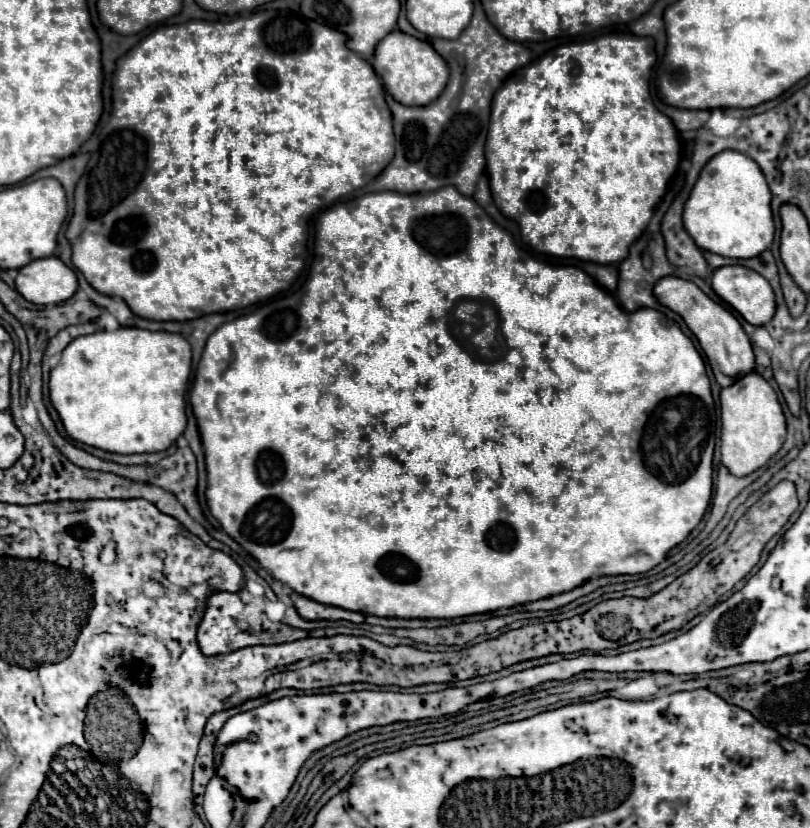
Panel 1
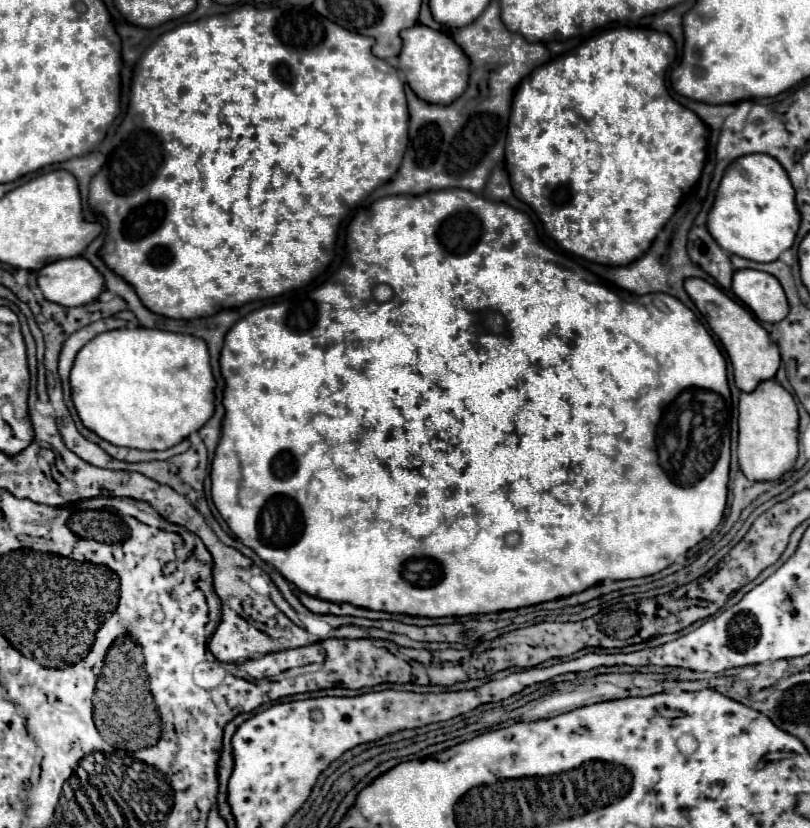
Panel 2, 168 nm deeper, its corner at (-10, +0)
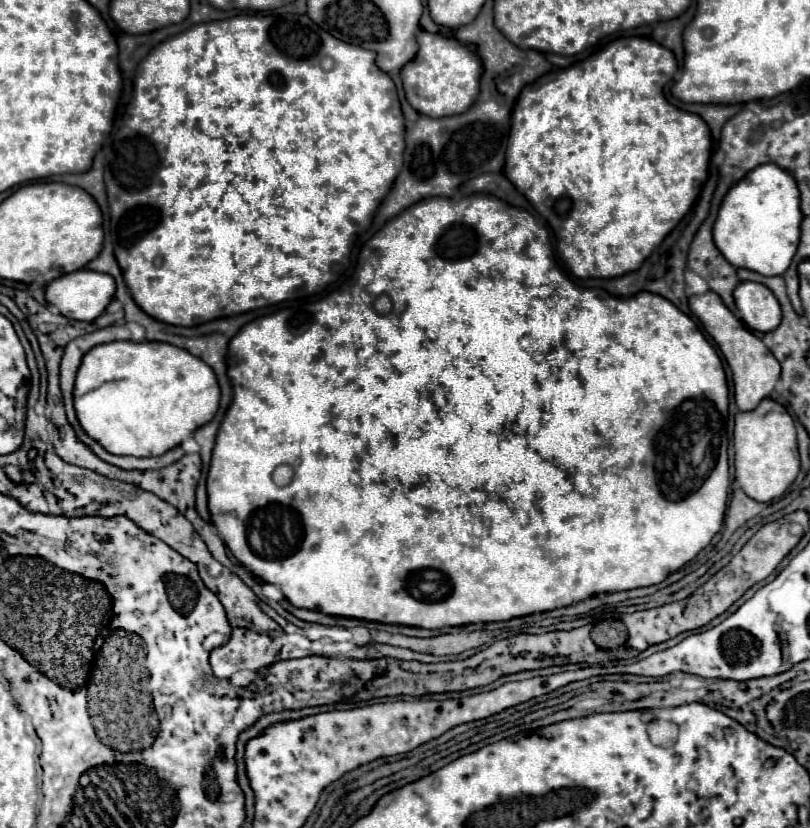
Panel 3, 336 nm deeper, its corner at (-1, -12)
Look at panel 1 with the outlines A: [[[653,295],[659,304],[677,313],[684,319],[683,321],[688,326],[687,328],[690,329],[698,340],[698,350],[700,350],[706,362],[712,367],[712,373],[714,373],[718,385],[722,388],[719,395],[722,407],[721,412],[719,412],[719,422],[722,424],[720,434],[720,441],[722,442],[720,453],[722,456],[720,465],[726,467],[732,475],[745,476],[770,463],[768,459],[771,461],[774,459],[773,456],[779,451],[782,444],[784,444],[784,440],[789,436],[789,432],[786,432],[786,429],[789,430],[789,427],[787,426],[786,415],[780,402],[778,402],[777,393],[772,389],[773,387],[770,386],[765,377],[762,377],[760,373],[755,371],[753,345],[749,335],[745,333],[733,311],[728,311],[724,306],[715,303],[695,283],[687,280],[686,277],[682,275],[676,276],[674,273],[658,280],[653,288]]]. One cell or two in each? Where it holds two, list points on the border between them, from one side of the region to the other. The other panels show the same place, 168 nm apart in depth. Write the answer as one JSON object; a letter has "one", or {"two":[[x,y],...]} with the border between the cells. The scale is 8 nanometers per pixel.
{"A":{"two":[[754,370],[740,376],[722,388]]}}

